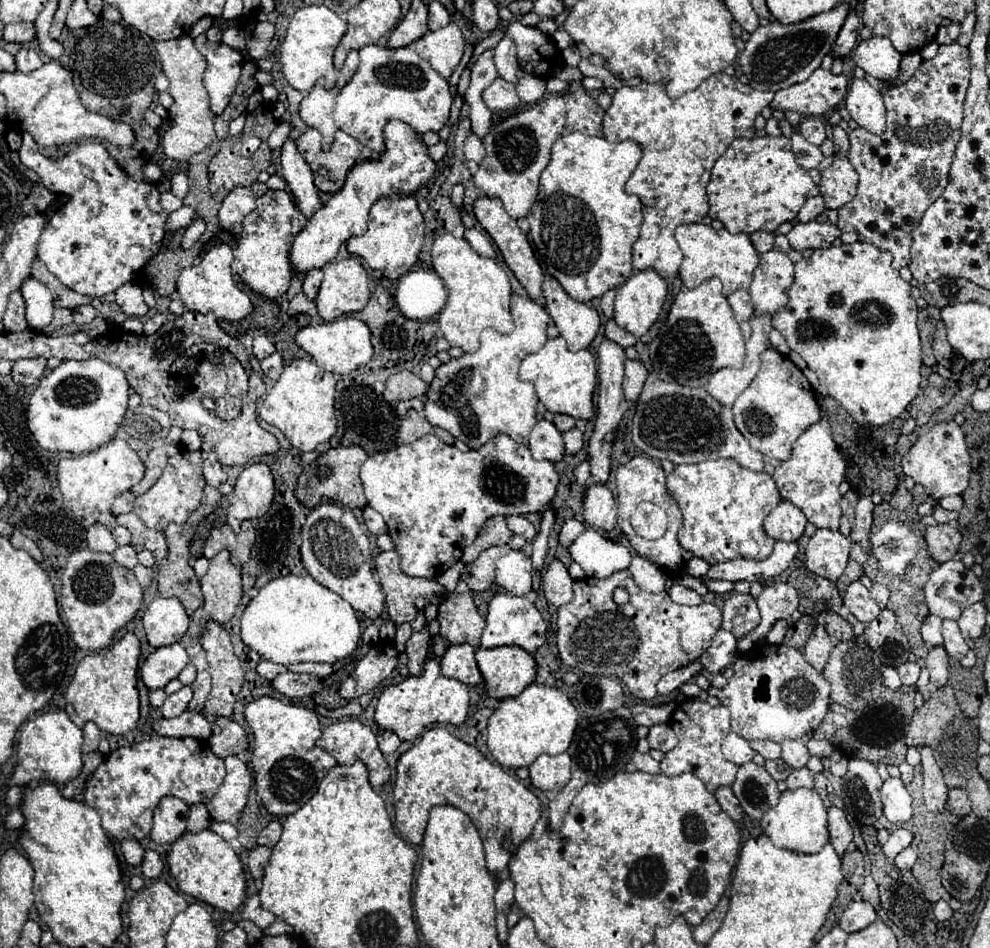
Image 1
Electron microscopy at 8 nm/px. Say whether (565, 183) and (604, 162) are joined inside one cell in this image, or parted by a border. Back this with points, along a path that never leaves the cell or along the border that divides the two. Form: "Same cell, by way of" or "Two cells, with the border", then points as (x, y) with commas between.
Same cell, by way of (582, 172)

